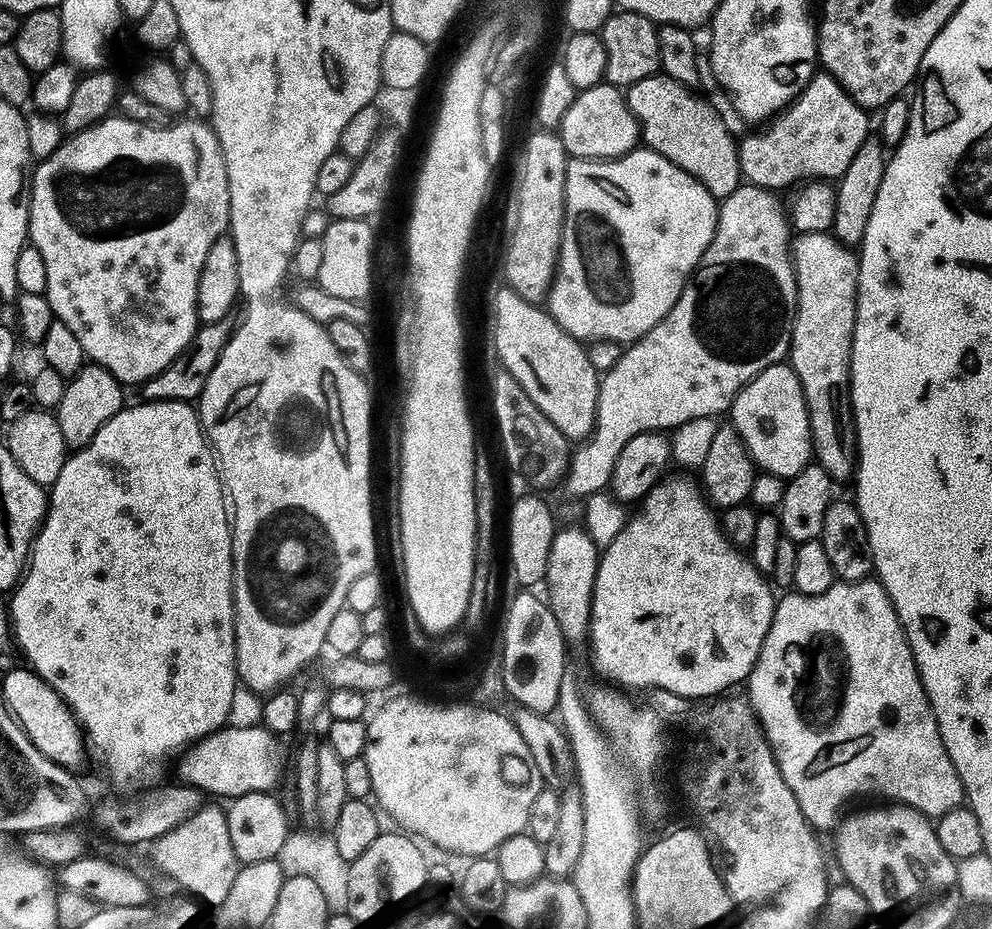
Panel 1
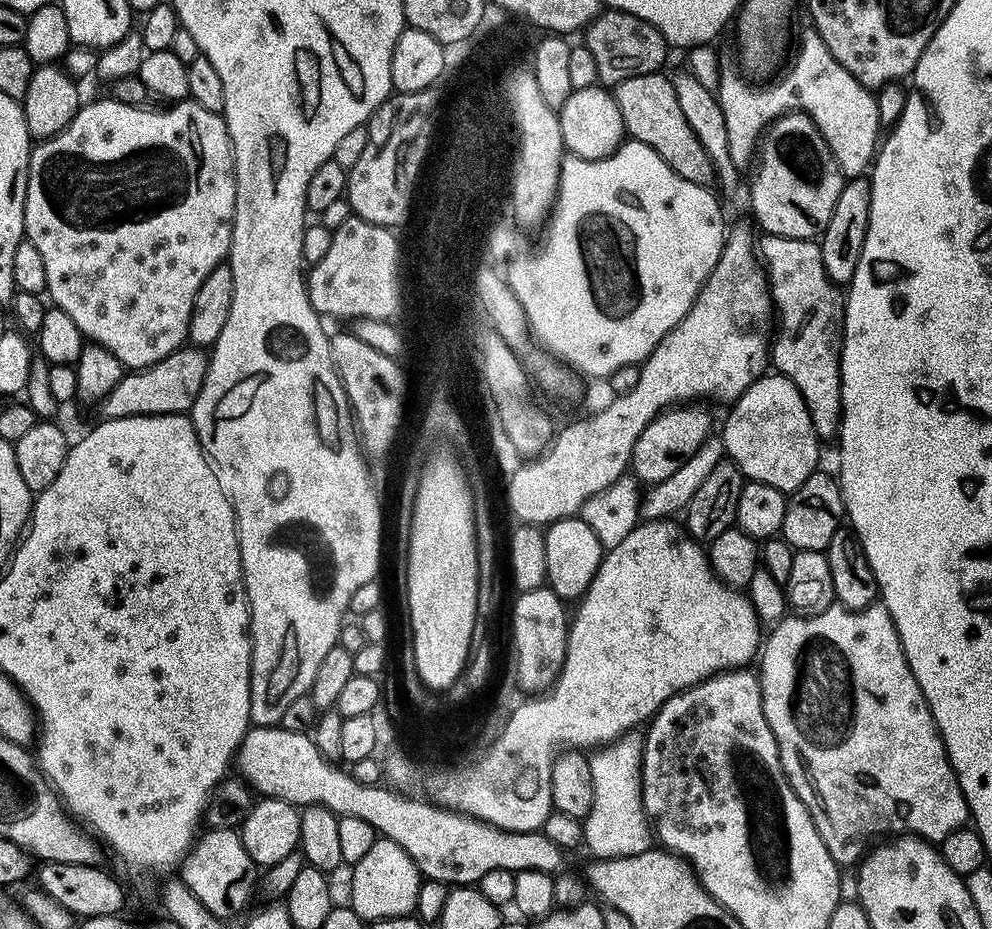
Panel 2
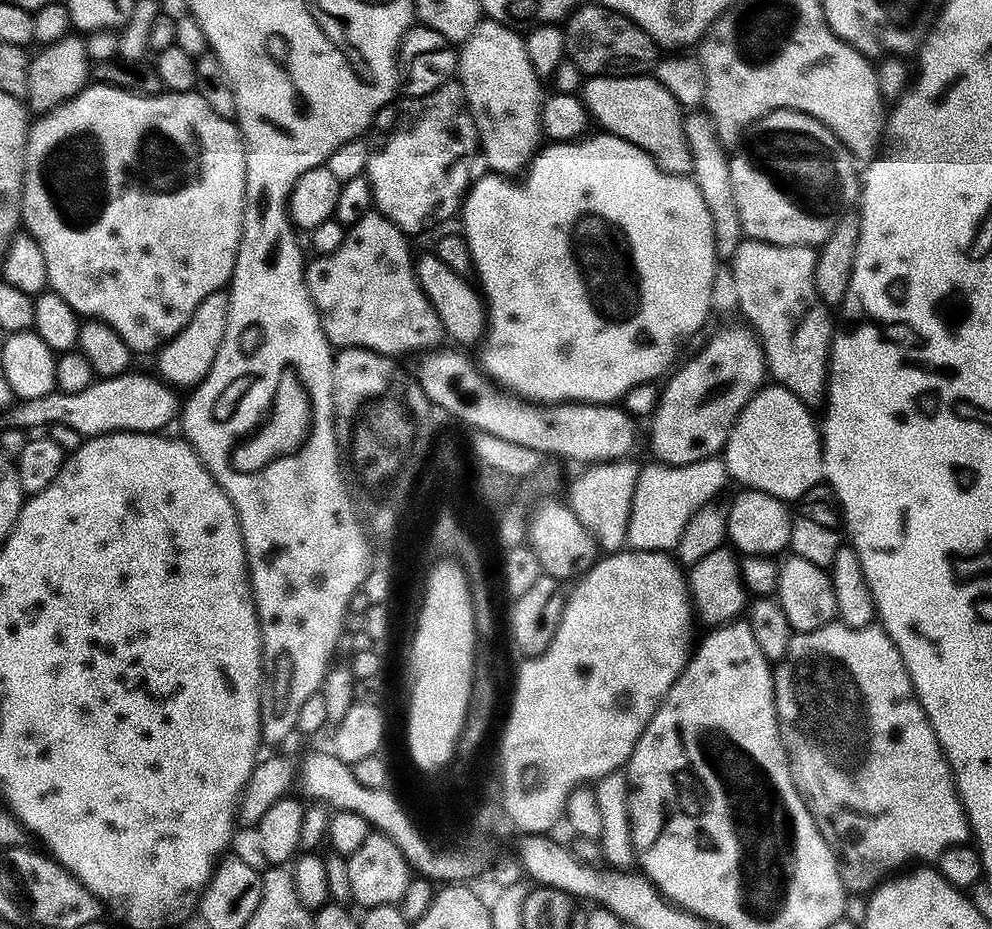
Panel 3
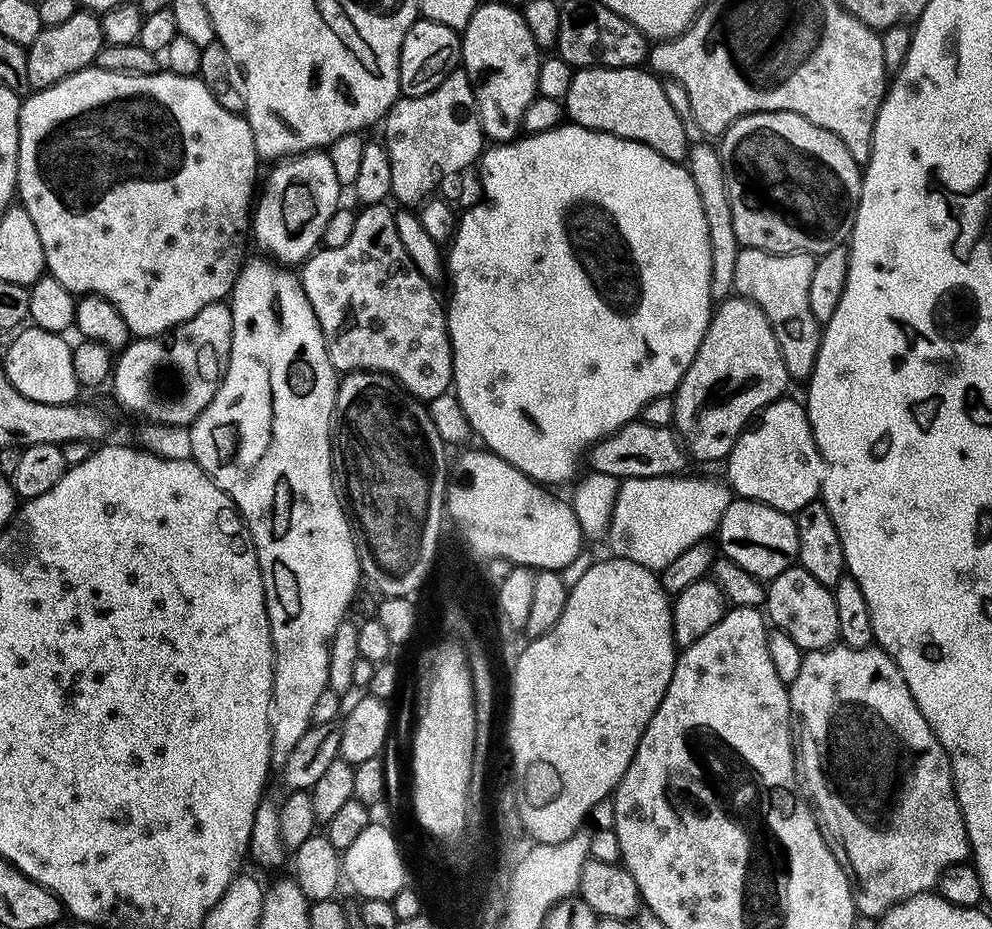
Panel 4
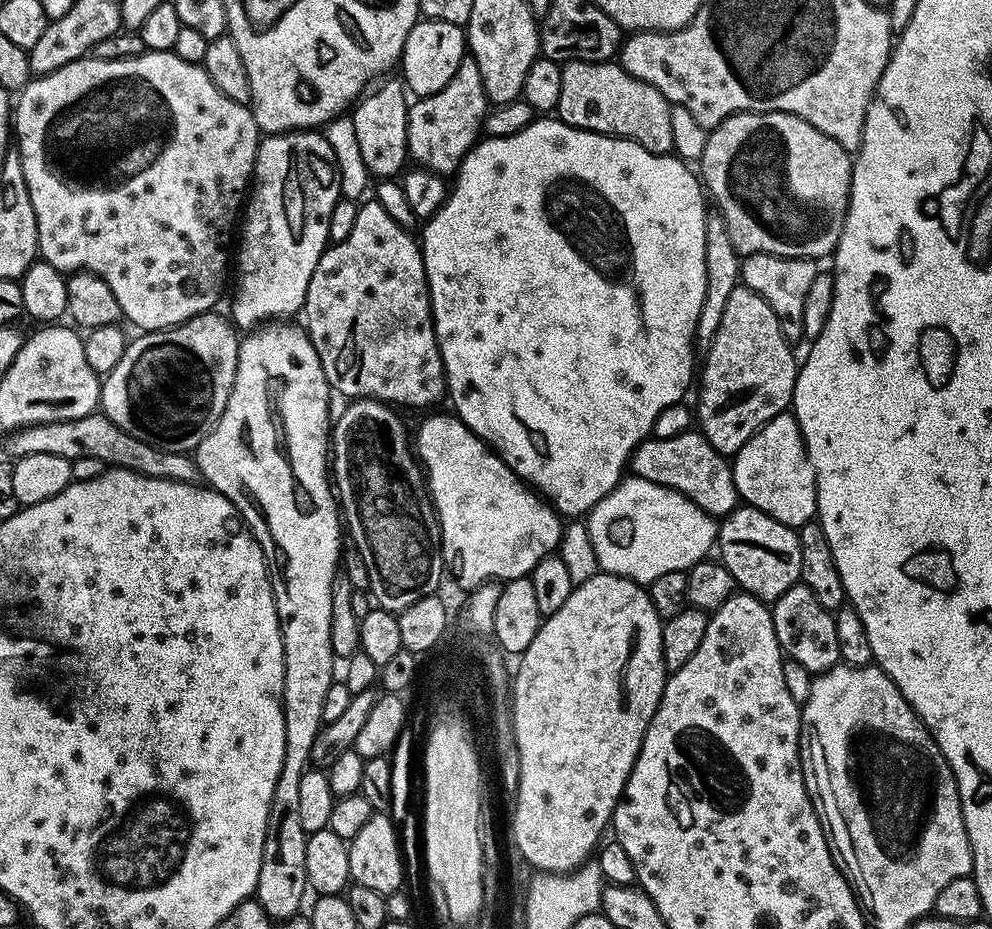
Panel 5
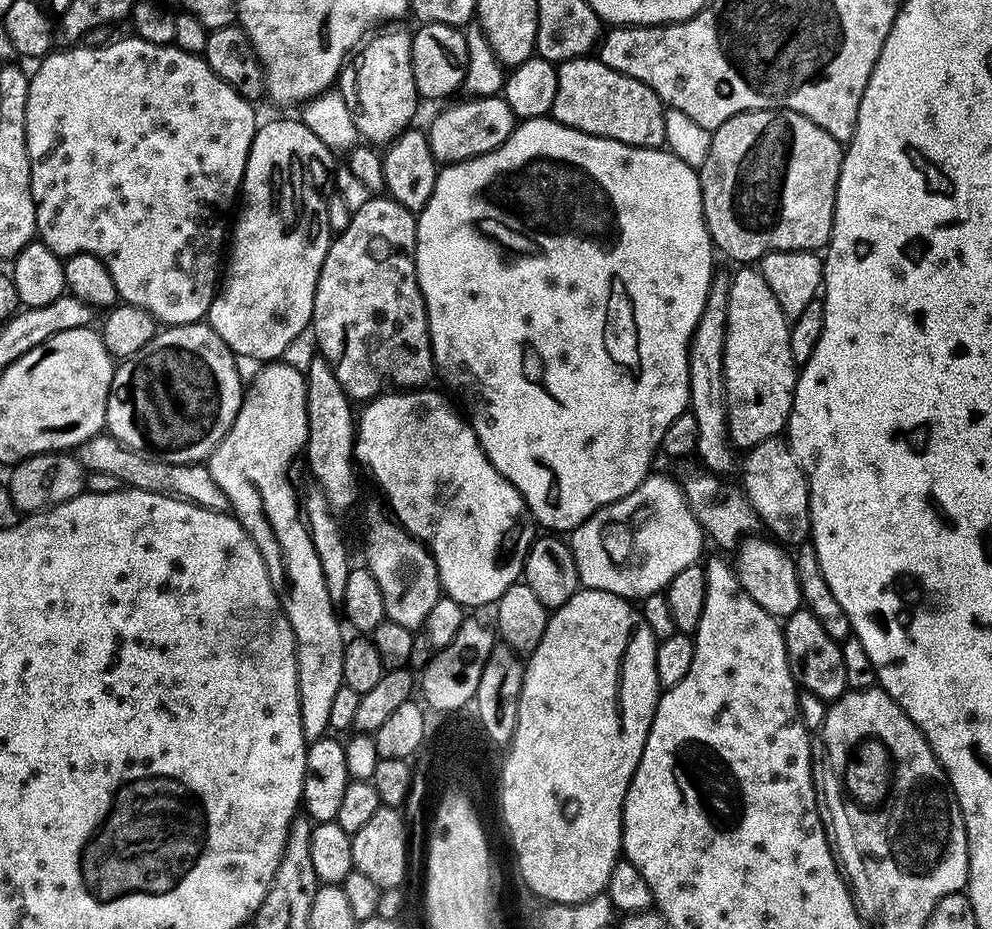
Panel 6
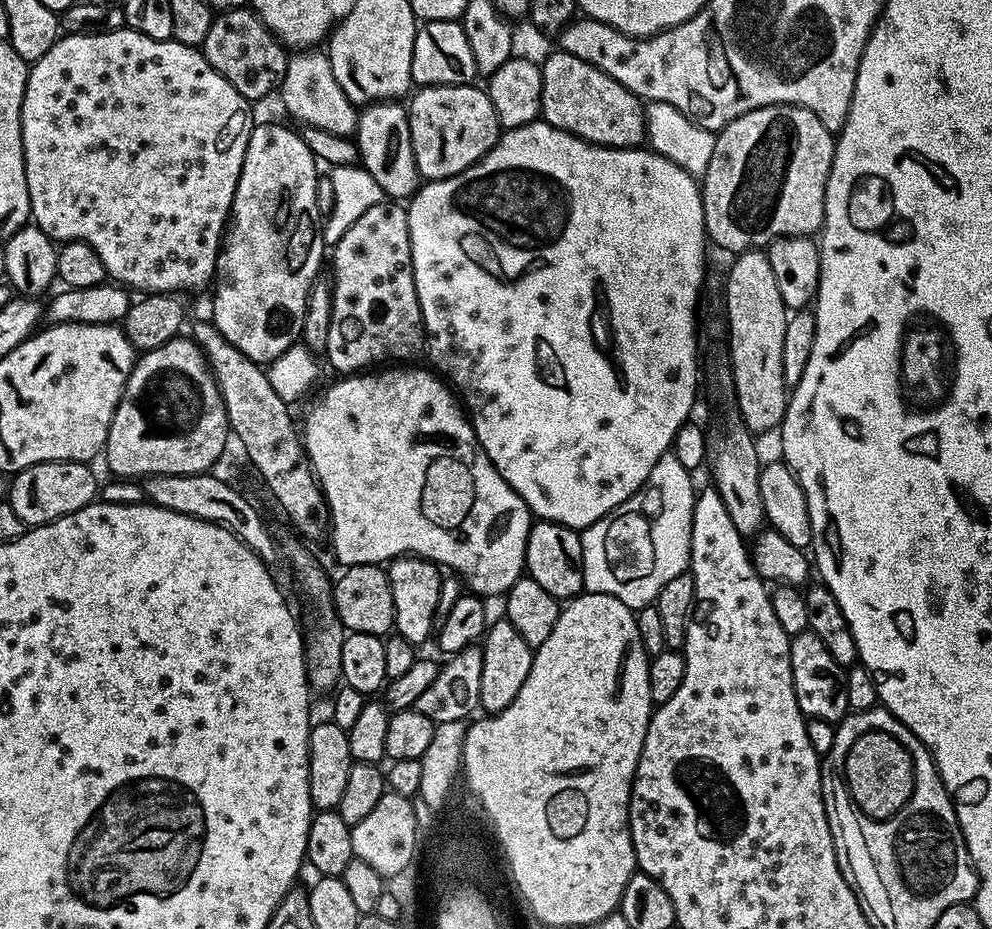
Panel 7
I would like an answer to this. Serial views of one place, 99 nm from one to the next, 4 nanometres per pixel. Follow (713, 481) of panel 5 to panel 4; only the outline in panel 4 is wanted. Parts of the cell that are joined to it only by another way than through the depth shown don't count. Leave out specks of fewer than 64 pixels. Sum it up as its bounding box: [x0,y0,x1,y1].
[591,418,690,481]

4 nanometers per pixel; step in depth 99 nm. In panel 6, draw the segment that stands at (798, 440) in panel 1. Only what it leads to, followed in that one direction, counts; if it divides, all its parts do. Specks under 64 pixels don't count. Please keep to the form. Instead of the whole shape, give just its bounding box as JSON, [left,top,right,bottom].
[742,439,812,542]

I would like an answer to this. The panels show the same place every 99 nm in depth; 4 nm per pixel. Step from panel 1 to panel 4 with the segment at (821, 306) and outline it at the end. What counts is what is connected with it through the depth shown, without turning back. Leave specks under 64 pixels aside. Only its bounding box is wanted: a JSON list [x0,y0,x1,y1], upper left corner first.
[734,247,822,381]

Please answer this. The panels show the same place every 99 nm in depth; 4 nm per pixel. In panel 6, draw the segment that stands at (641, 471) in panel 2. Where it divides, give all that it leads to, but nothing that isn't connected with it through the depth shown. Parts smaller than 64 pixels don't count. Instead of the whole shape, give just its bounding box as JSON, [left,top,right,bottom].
[724,266,798,450]

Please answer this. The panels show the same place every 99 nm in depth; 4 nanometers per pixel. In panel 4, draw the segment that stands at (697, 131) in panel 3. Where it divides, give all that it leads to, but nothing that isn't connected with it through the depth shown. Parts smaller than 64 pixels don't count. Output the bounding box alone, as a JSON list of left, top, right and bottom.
[686,143,742,298]

